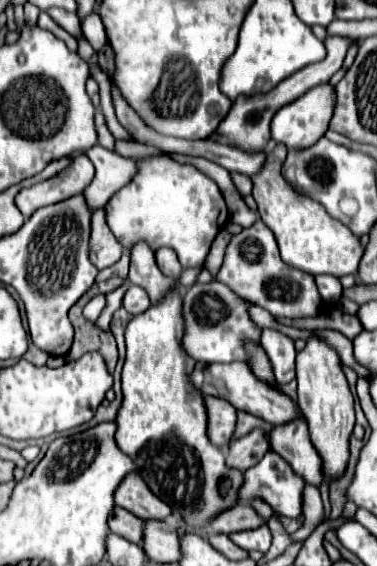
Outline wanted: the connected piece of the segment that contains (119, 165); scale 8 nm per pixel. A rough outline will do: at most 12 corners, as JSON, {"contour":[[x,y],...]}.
{"contour":[[98,144],[86,150],[96,176],[82,194],[104,206],[134,178],[136,160]]}

